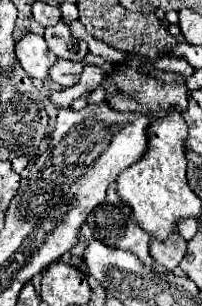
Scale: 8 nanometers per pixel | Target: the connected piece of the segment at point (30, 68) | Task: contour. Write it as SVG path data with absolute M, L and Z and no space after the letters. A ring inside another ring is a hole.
M26 33L20 41L16 41L16 57L22 65L22 69L28 73L32 79L46 79L48 69L52 63L56 63L56 55L48 49L44 37L36 33Z

